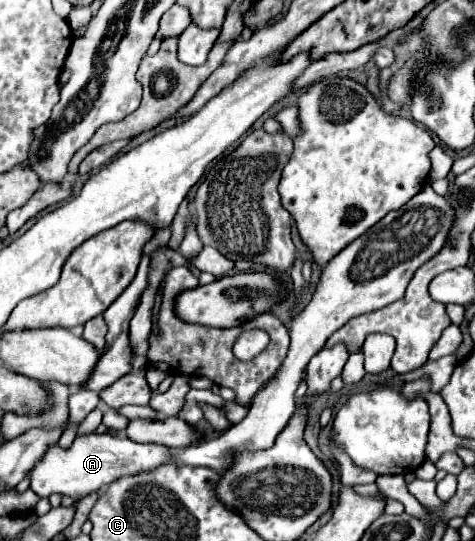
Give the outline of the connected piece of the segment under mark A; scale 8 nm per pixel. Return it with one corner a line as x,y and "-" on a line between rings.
95,432
89,436
75,438
71,448
65,450
57,444
51,446
43,456
43,460
29,472
29,478
31,478
31,490
41,498
47,498
57,492
81,500
83,496
89,496
123,476
149,472
155,470
157,466
171,462
173,462
173,452
161,444
137,444
121,434
117,436
111,432
103,432
103,434

